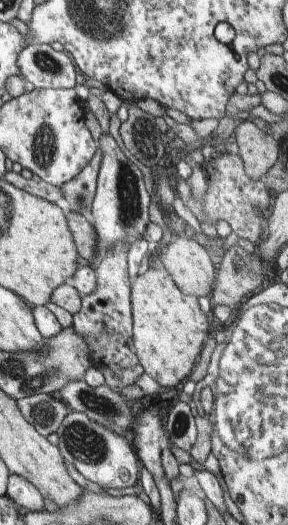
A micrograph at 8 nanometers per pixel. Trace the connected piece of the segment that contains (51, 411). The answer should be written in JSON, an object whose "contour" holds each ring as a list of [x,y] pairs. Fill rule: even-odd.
{"contour":[[[38,394],[17,401],[24,417],[44,437],[56,432],[62,425],[63,419],[71,412],[56,395]]]}

